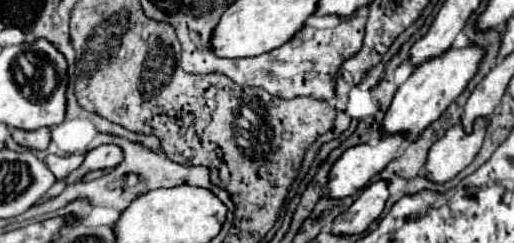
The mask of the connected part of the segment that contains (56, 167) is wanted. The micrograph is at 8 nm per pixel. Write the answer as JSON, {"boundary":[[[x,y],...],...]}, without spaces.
{"boundary":[[[48,154],[46,164],[54,172],[54,176],[60,180],[60,178],[66,178],[74,168],[78,168],[78,164],[82,164],[84,158],[86,158],[86,154],[72,154],[72,156]]]}

